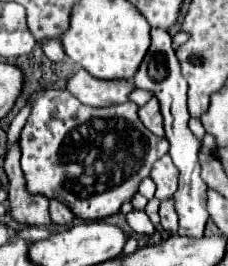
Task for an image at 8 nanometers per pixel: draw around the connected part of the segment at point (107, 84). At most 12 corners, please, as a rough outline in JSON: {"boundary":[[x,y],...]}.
{"boundary":[[79,70],[67,90],[99,108],[127,102],[135,84]]}

